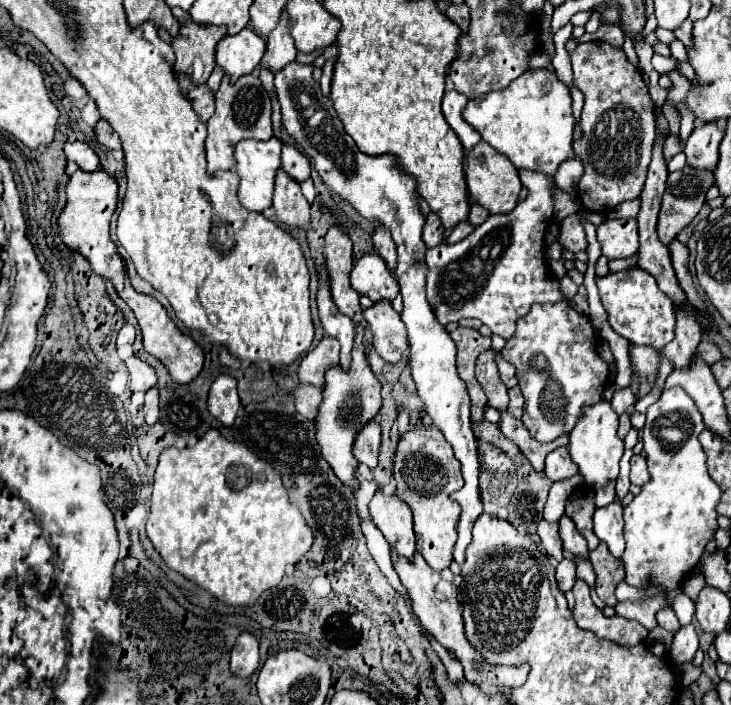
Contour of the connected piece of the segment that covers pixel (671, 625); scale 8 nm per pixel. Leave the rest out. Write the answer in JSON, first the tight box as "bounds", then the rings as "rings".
{"bounds":[657,607,679,631],"rings":[[[663,607],[659,613],[657,613],[657,623],[663,627],[663,629],[669,629],[669,631],[677,631],[679,629],[679,621],[673,613],[671,607]]]}

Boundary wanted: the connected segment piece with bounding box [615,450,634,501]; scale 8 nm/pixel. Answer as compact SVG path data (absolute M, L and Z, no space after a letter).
M625 450L620 460L620 470L616 481L616 495L619 497L619 501L628 494L631 482L630 482L630 460L634 455L632 450Z

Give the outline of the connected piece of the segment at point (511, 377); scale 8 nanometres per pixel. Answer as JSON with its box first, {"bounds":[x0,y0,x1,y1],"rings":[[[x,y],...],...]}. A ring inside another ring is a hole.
{"bounds":[497,355,517,389],"rings":[[[497,355],[497,365],[499,365],[499,373],[501,373],[501,381],[511,389],[517,385],[517,377],[515,377],[515,367],[511,363],[507,363],[501,355]]]}

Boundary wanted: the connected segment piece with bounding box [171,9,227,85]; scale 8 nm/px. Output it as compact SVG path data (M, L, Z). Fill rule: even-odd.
M173 9L181 31L171 41L175 51L175 71L188 75L194 84L207 82L215 67L215 47L227 35L227 27L197 25L187 11Z

